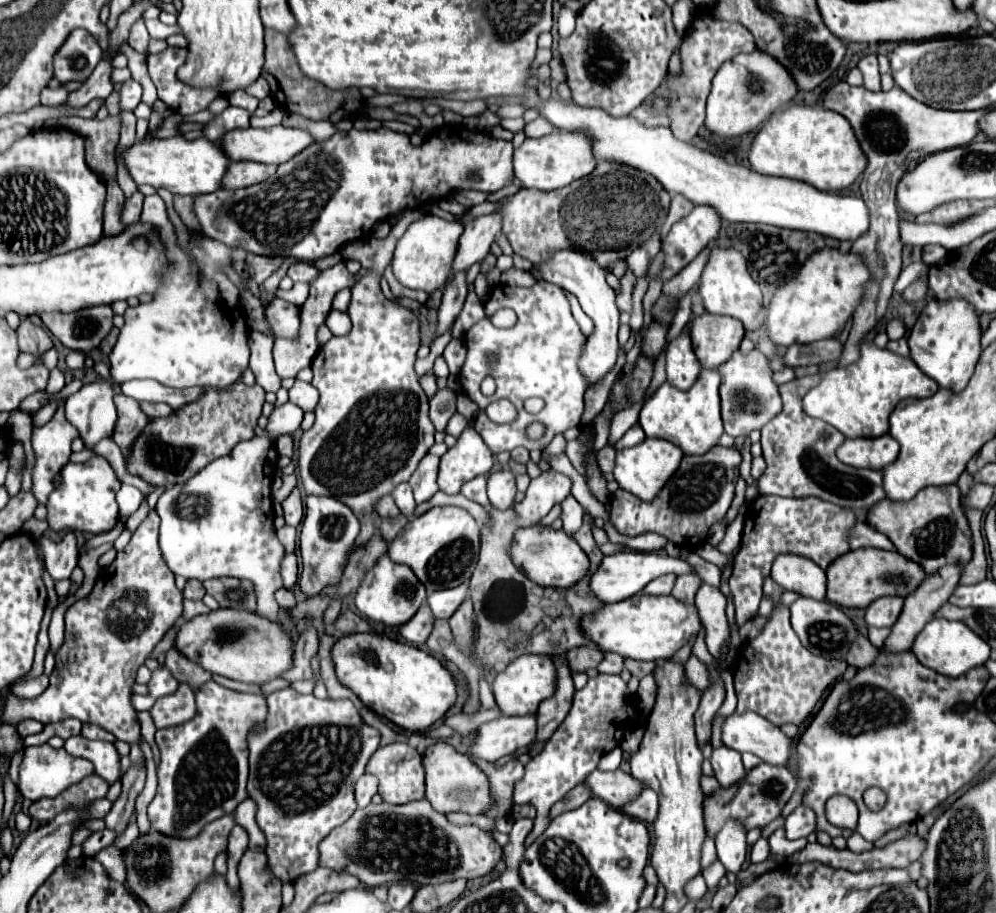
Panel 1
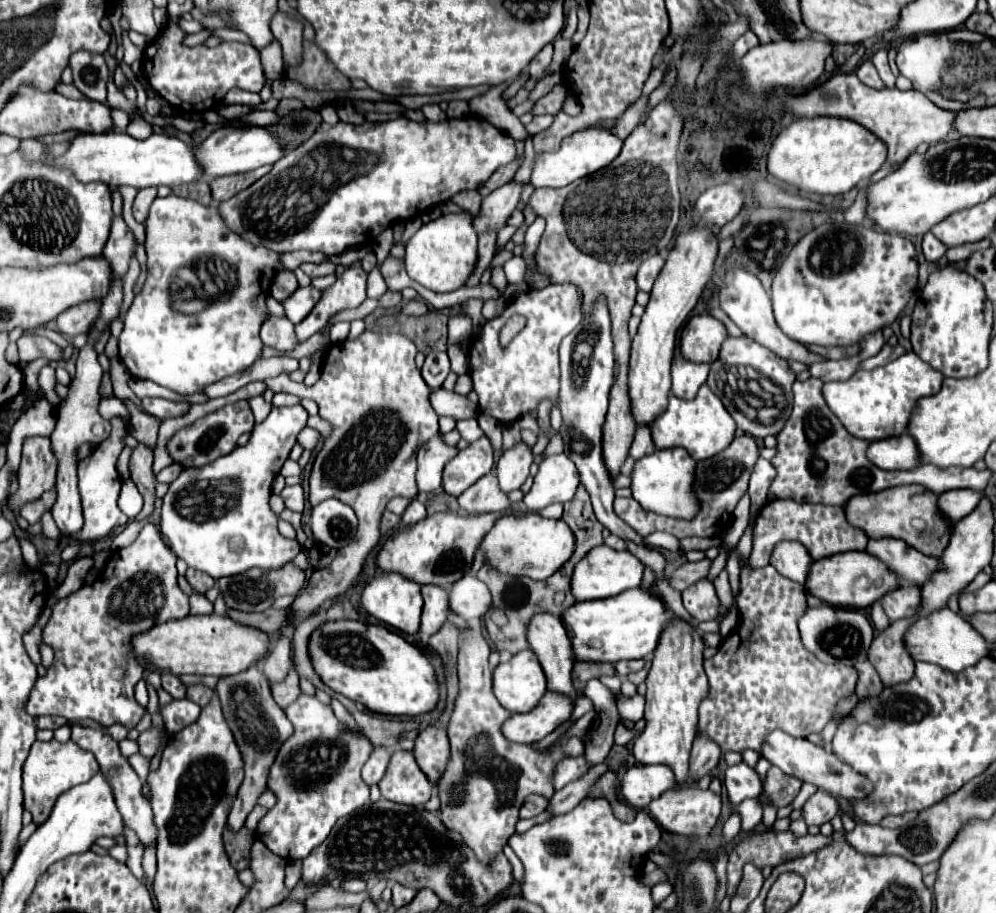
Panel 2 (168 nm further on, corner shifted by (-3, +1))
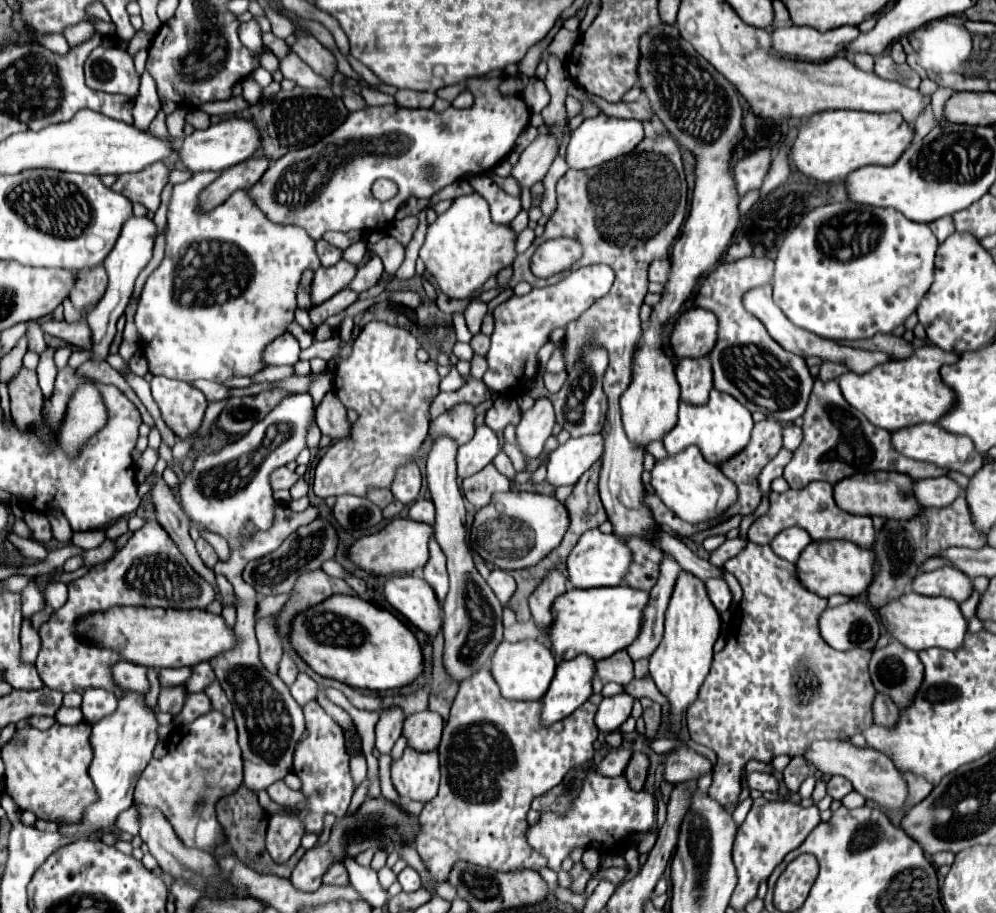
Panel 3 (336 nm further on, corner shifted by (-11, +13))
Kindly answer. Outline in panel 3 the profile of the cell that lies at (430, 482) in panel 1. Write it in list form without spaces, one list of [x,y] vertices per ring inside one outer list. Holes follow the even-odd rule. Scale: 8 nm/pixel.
[[[460,402],[460,404],[452,406],[450,410],[440,414],[430,424],[430,434],[428,434],[426,444],[432,446],[432,440],[436,440],[436,436],[442,436],[442,434],[454,436],[454,440],[458,440],[458,444],[466,444],[474,436],[474,418],[476,418],[474,404]]]

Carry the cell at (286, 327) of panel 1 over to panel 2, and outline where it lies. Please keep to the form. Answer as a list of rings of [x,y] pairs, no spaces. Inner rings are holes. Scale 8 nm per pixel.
[[[312,286],[298,288],[290,298],[286,298],[286,300],[282,302],[286,318],[288,318],[292,324],[302,322],[302,320],[310,314],[310,310],[314,308],[314,304],[318,302],[318,296],[320,296],[320,290],[314,290]]]

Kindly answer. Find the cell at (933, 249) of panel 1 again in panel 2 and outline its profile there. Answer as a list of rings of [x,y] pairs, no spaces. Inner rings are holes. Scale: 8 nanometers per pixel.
[[[930,232],[924,234],[924,240],[922,240],[922,254],[924,254],[926,262],[938,262],[938,260],[944,256],[946,250],[948,250],[948,248],[946,248],[942,242],[938,242]]]

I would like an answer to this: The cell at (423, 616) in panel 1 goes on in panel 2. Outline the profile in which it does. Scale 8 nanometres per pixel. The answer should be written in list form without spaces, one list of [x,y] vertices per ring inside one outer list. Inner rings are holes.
[[[428,584],[428,586],[422,586],[422,596],[424,596],[424,610],[422,610],[420,634],[432,636],[442,628],[442,624],[448,618],[446,590]]]

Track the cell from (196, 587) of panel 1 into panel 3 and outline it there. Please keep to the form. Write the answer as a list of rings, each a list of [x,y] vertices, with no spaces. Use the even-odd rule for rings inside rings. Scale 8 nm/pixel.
[[[202,536],[196,540],[196,548],[198,548],[198,552],[200,552],[204,564],[206,564],[208,568],[214,568],[214,564],[218,562],[218,554],[214,552],[214,548],[212,548]]]

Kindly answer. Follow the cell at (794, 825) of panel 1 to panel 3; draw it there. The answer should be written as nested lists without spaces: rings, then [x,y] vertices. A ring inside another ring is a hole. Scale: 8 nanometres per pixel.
[[[832,776],[828,780],[828,794],[834,798],[834,800],[842,800],[848,792],[852,792],[852,784],[850,780],[846,780],[844,776]]]

